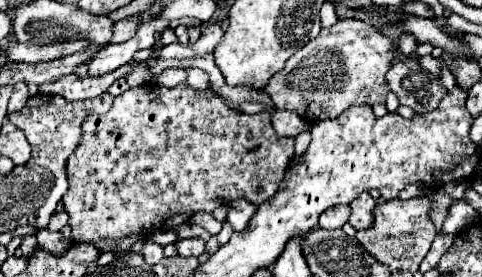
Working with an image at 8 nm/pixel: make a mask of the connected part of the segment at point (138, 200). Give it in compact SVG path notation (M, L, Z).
M143 84L137 88L129 88L127 92L123 92L121 96L115 98L111 110L103 116L87 116L83 122L83 134L81 134L81 142L77 146L77 150L73 152L73 156L69 156L67 160L67 176L69 176L69 190L63 196L63 206L65 212L69 214L69 226L73 230L73 240L75 242L93 242L99 250L107 250L111 240L119 240L131 232L149 232L149 230L169 230L175 228L183 222L187 222L191 218L191 214L195 214L197 210L203 212L213 212L217 206L225 206L237 198L247 198L253 204L263 204L265 200L269 200L281 180L283 174L289 166L289 160L293 156L293 138L289 136L277 136L275 130L271 130L271 118L267 112L259 112L259 114L245 114L239 110L233 110L219 94L215 94L213 90L207 92L199 92L193 90L187 84L179 84L175 88L165 88L159 84Z

